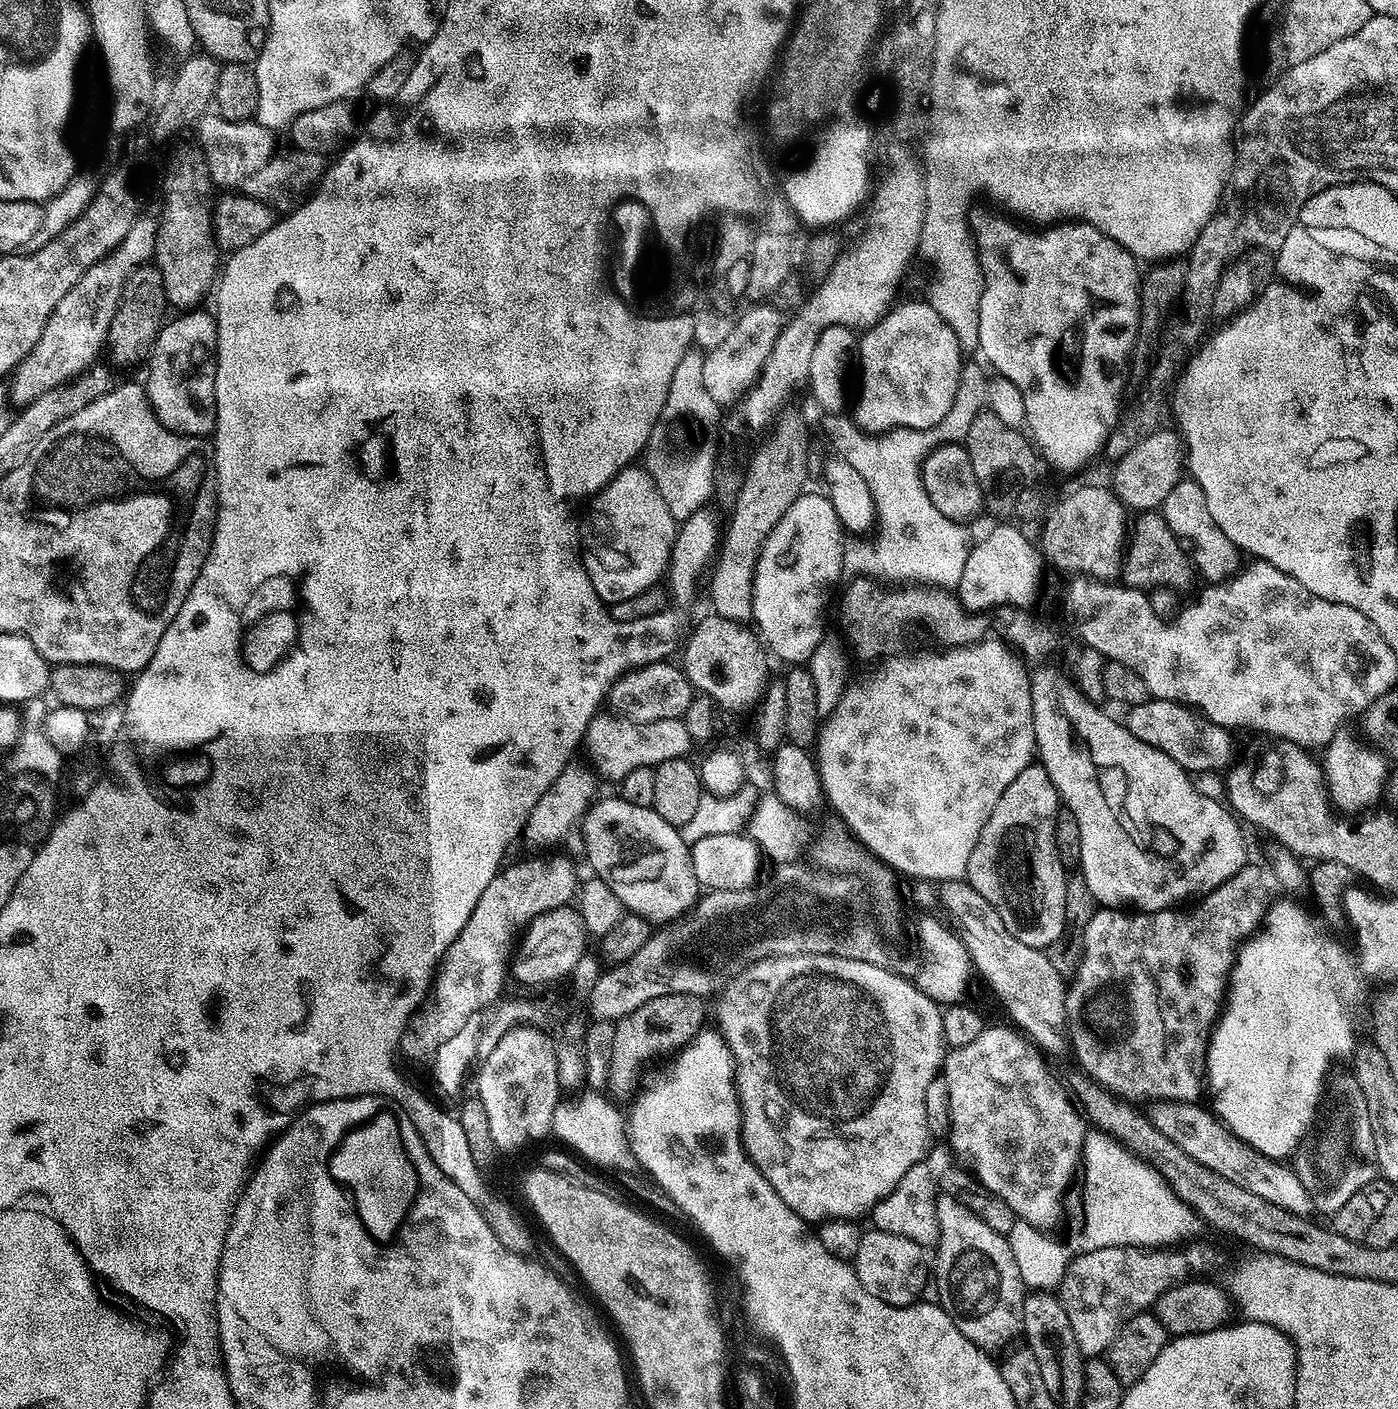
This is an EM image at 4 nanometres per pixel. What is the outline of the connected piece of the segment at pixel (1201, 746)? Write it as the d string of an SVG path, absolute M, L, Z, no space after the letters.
M1152 698L1146 703L1133 705L1127 712L1126 727L1138 741L1173 758L1174 762L1190 774L1218 768L1222 770L1231 763L1229 731L1183 705Z

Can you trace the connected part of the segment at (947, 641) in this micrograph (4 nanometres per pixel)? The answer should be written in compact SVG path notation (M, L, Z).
M856 574L846 584L840 596L840 628L853 654L860 660L883 661L899 653L896 651L911 628L925 628L940 646L963 646L989 635L989 617L969 612L955 591L919 582L885 586L879 579L867 574Z

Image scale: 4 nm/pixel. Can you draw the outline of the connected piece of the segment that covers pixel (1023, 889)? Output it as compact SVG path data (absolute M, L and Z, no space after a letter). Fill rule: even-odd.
M1039 762L1028 764L1026 770L1022 770L1022 774L1018 774L1018 778L1014 778L1014 782L1010 782L1010 786L1006 786L1002 798L998 798L998 806L994 806L994 814L990 814L990 818L986 818L986 826L982 826L982 834L978 834L978 842L968 859L966 877L968 884L974 886L974 890L978 890L978 894L982 894L982 898L986 898L986 902L990 902L990 906L994 906L994 910L998 910L1002 922L1006 922L1006 930L1010 930L1010 934L1014 934L1014 938L1018 938L1018 942L1026 942L1026 946L1034 946L1041 950L1048 949L1054 942L1054 938L1058 938L1058 934L1062 934L1062 926L1066 918L1066 882L1068 876L1066 875L1066 866L1060 860L1054 842L1056 813L1060 811L1061 807L1060 795L1056 793L1054 782L1050 782L1050 774L1046 774L1043 764Z

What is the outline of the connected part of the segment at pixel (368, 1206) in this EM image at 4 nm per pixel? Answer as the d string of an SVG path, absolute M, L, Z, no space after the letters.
M380 1112L353 1128L333 1152L329 1168L333 1178L351 1192L360 1221L372 1239L389 1243L400 1231L419 1187L418 1170L401 1140L399 1119Z

